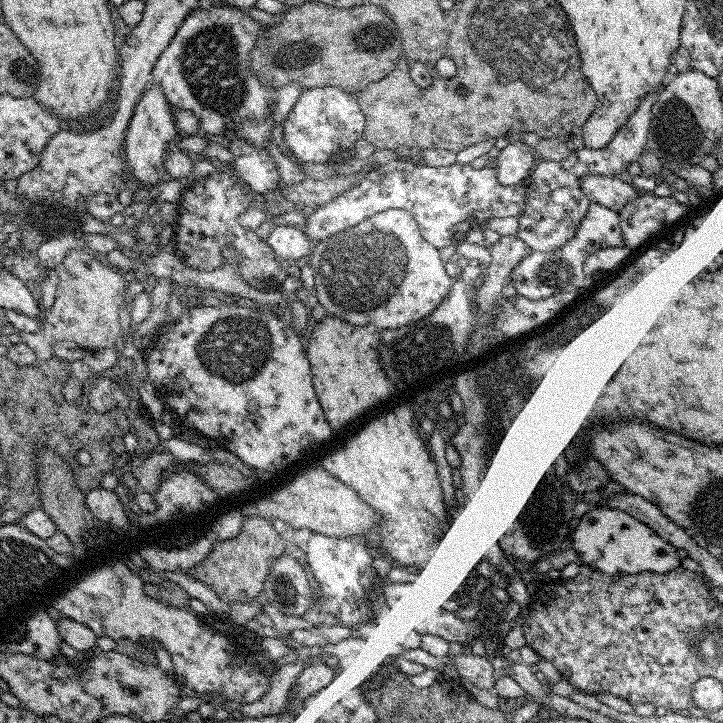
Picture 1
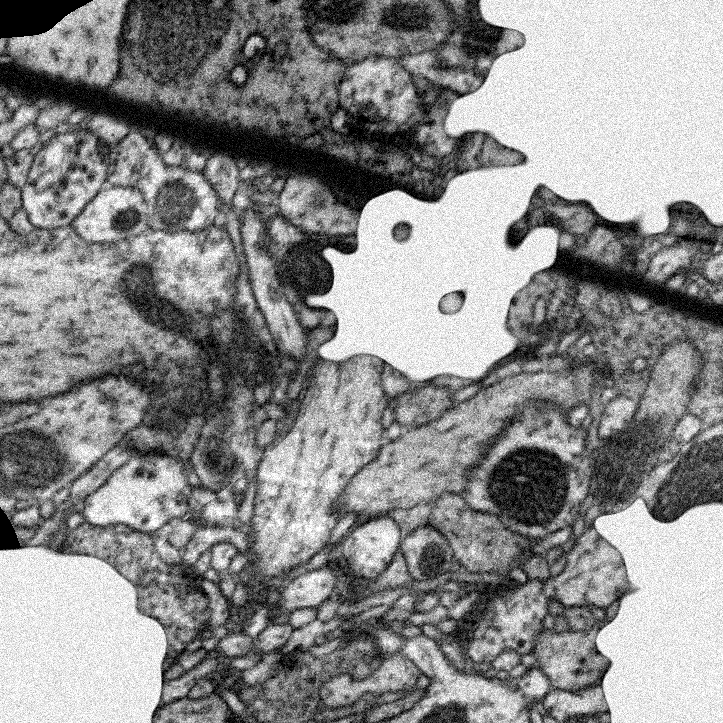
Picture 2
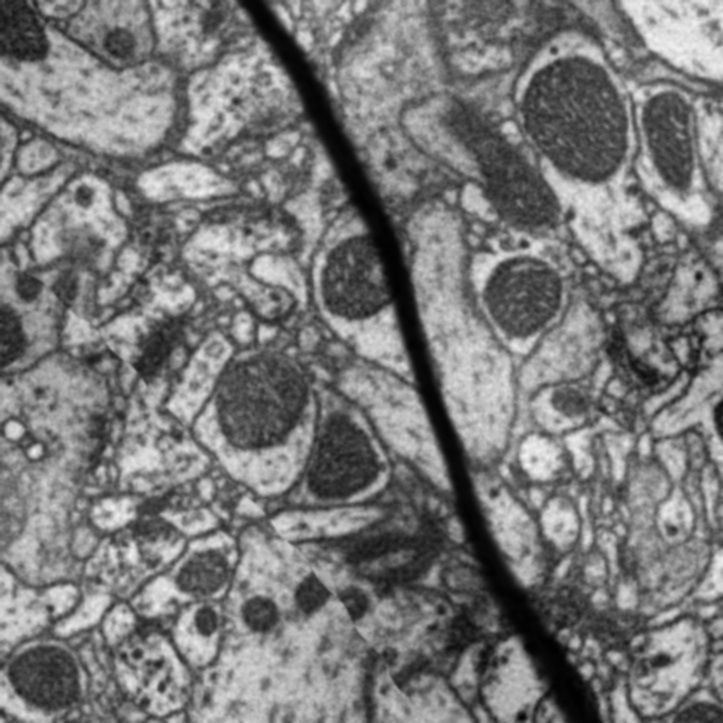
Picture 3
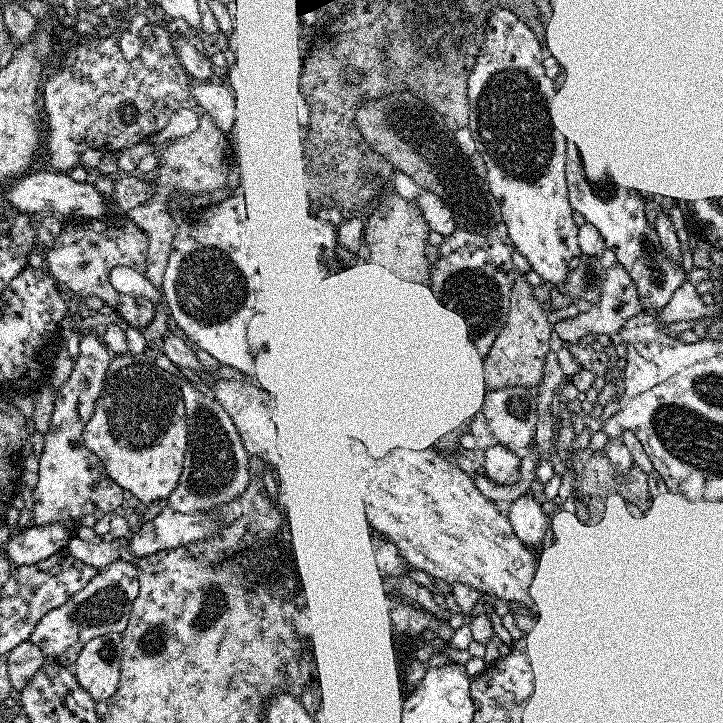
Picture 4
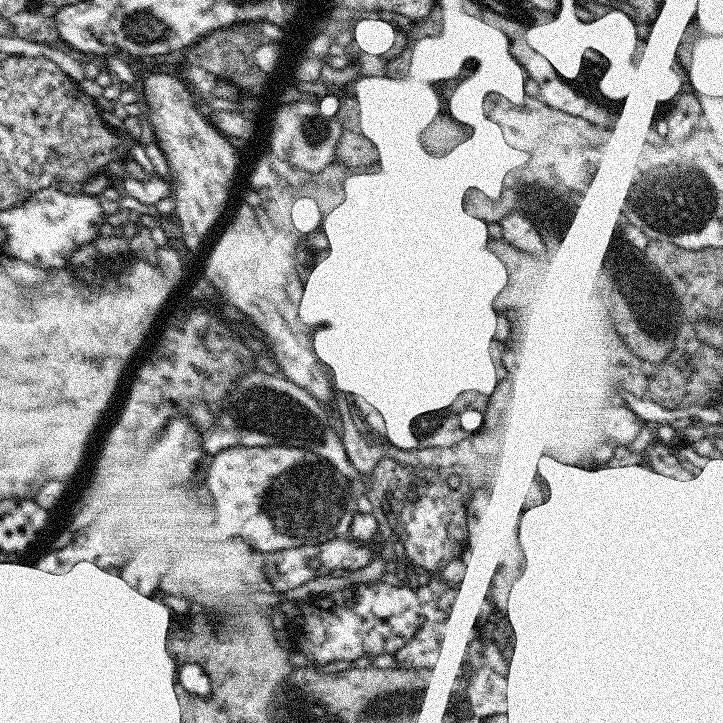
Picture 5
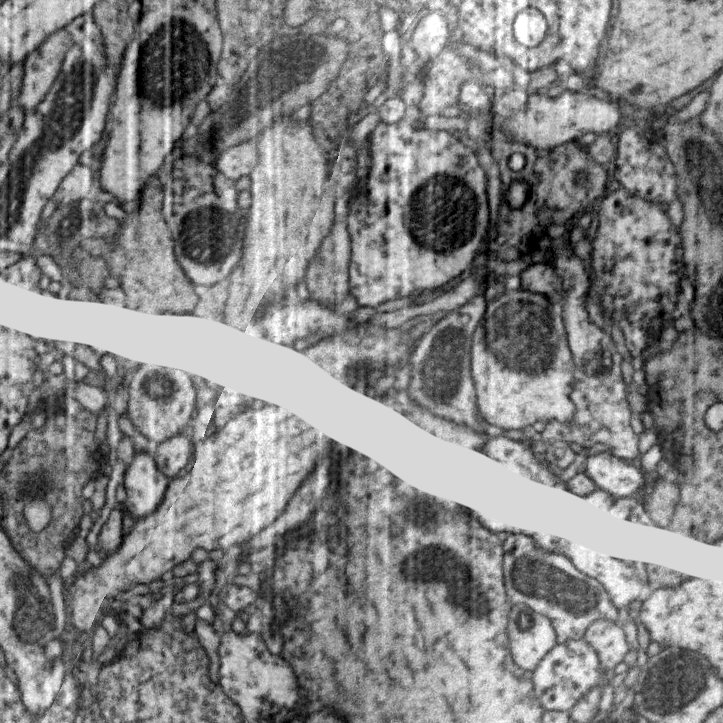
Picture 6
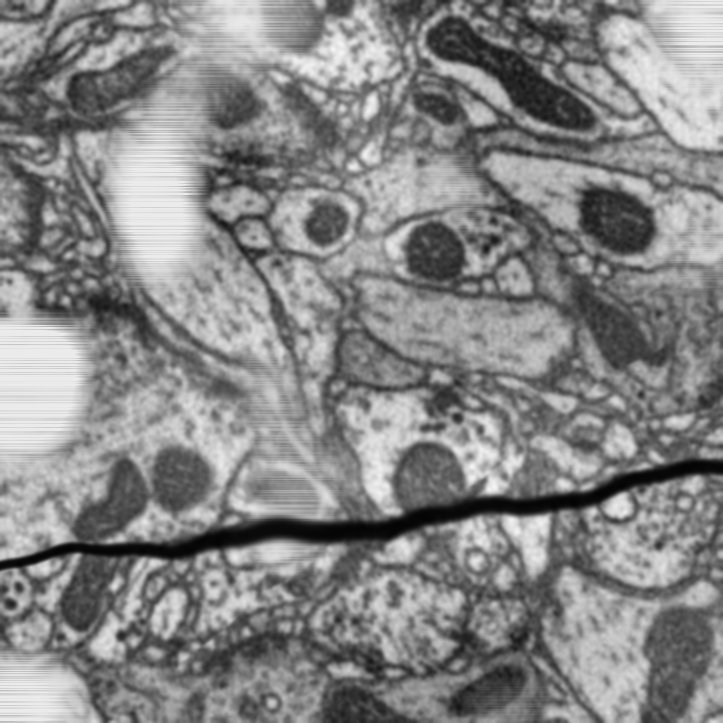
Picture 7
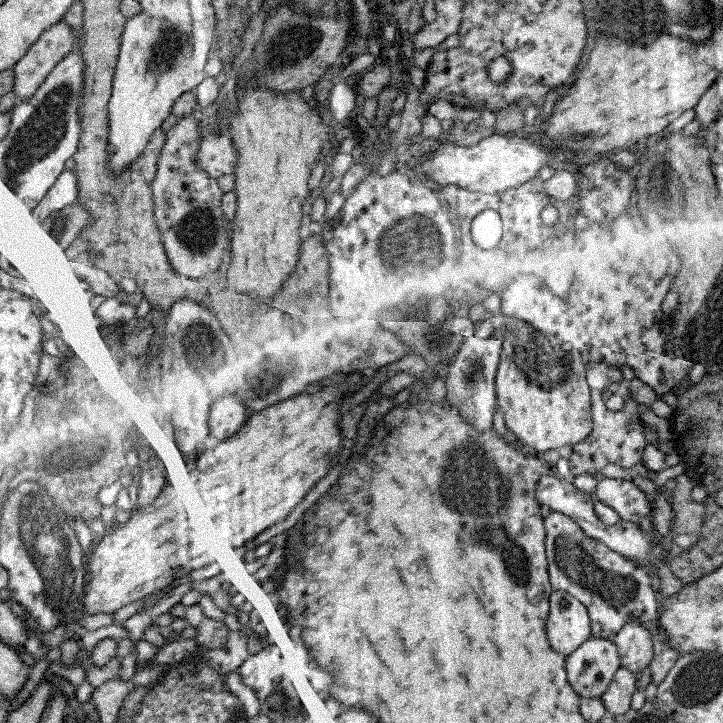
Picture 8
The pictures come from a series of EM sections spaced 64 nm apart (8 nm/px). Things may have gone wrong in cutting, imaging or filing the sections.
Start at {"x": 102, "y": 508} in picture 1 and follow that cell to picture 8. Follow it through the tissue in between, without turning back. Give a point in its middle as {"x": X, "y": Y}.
{"x": 218, "y": 156}

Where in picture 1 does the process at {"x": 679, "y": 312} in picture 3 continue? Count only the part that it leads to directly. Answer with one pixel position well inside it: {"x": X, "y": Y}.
{"x": 77, "y": 691}

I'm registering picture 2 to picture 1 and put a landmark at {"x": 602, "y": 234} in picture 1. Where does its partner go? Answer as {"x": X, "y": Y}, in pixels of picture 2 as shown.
{"x": 127, "y": 166}

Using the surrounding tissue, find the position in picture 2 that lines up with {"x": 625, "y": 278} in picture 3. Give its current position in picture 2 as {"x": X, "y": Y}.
{"x": 565, "y": 585}

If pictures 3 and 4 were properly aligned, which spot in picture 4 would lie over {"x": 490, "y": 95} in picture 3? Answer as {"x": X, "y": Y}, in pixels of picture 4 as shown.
{"x": 447, "y": 102}

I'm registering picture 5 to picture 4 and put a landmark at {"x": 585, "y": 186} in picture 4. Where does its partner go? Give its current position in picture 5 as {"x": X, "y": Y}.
{"x": 569, "y": 90}

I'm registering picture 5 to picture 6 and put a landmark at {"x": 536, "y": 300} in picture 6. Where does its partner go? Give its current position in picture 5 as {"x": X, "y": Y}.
{"x": 343, "y": 520}

